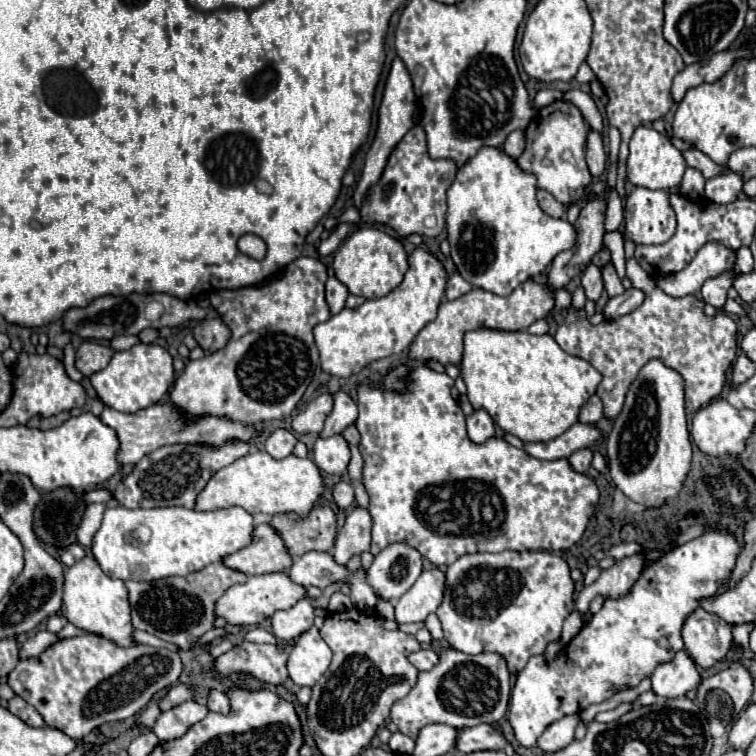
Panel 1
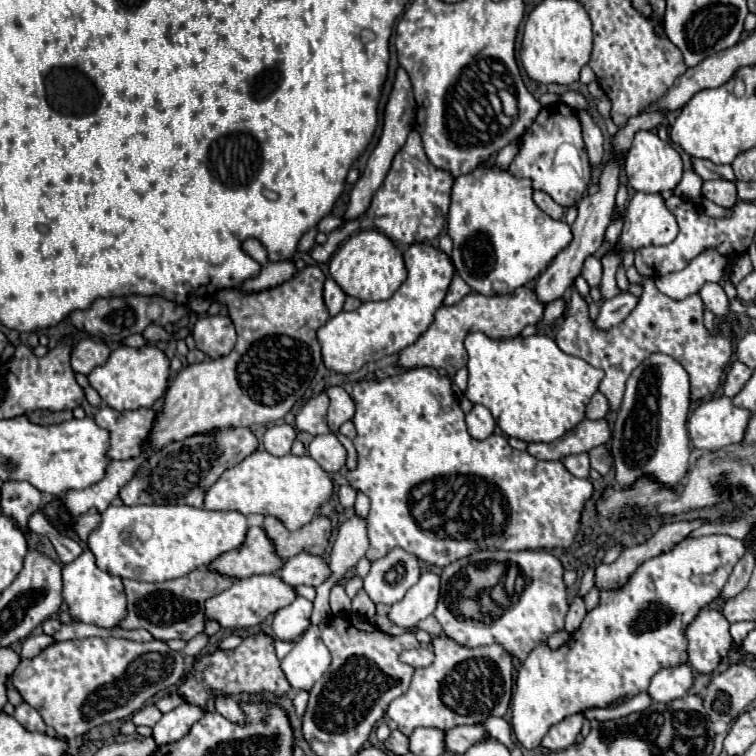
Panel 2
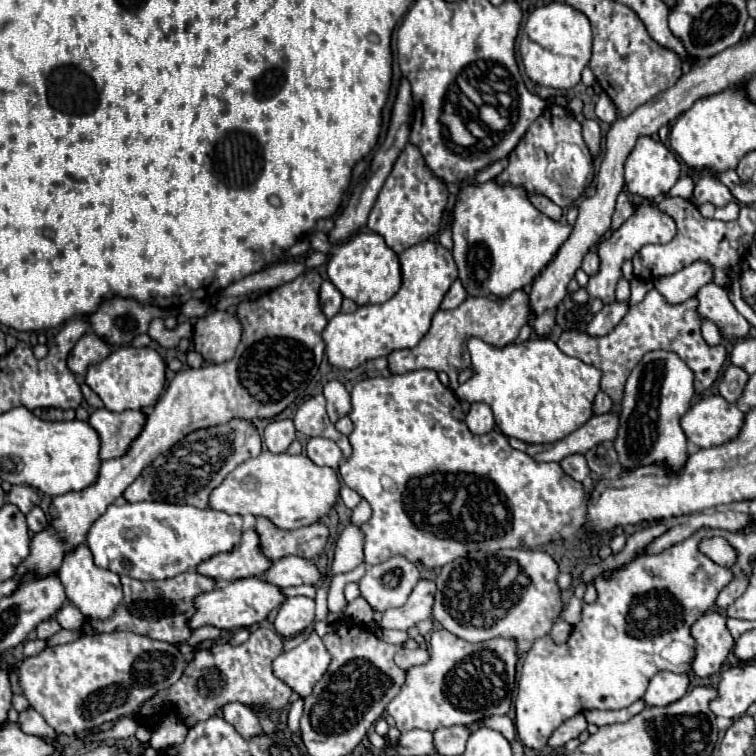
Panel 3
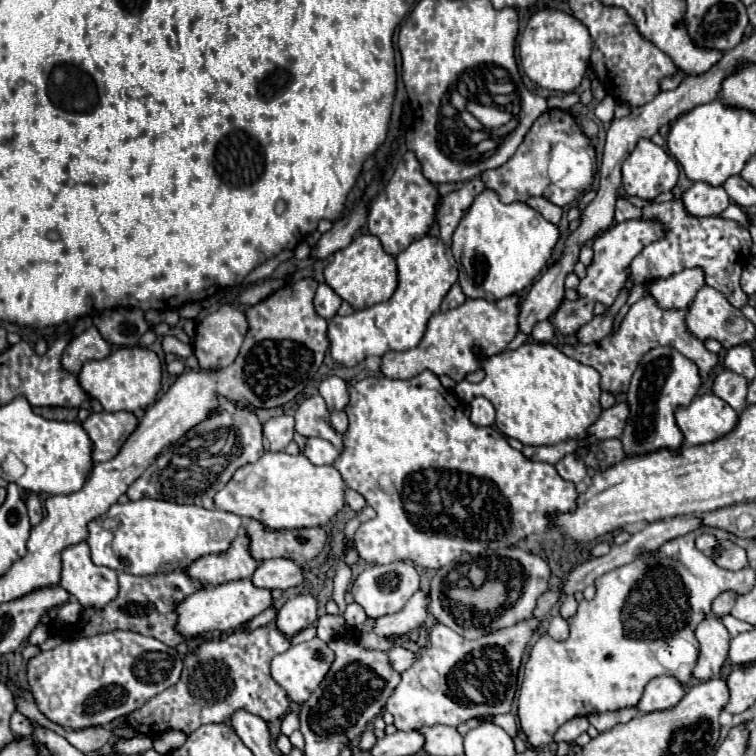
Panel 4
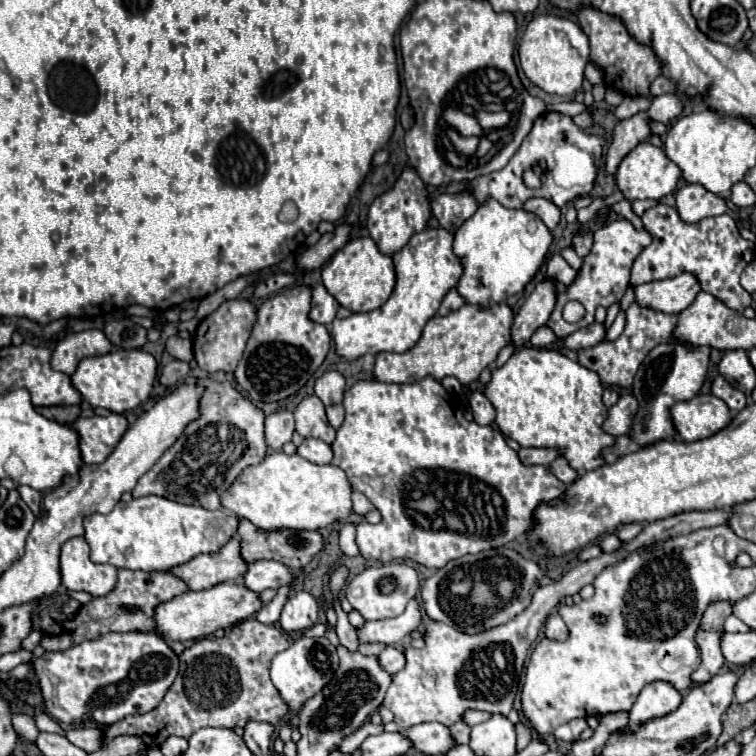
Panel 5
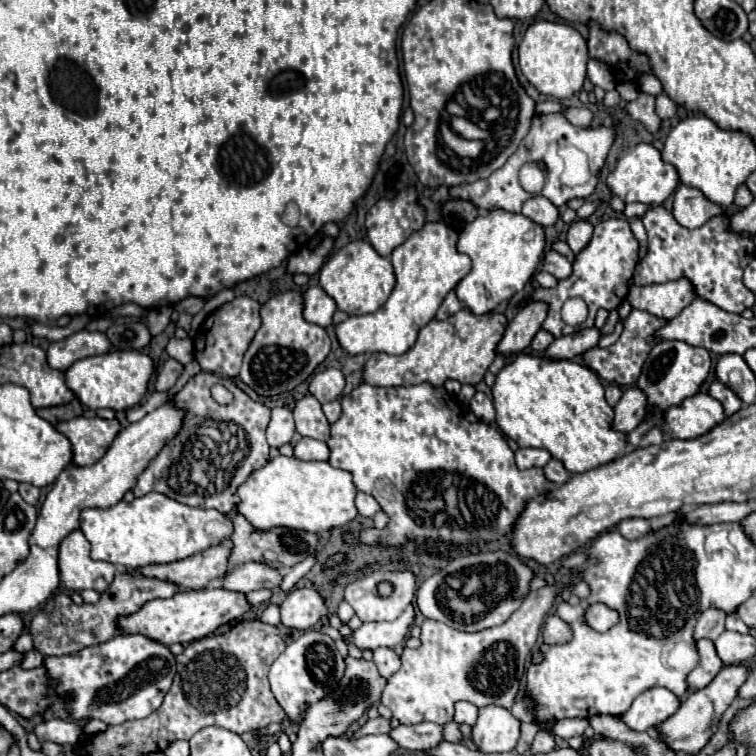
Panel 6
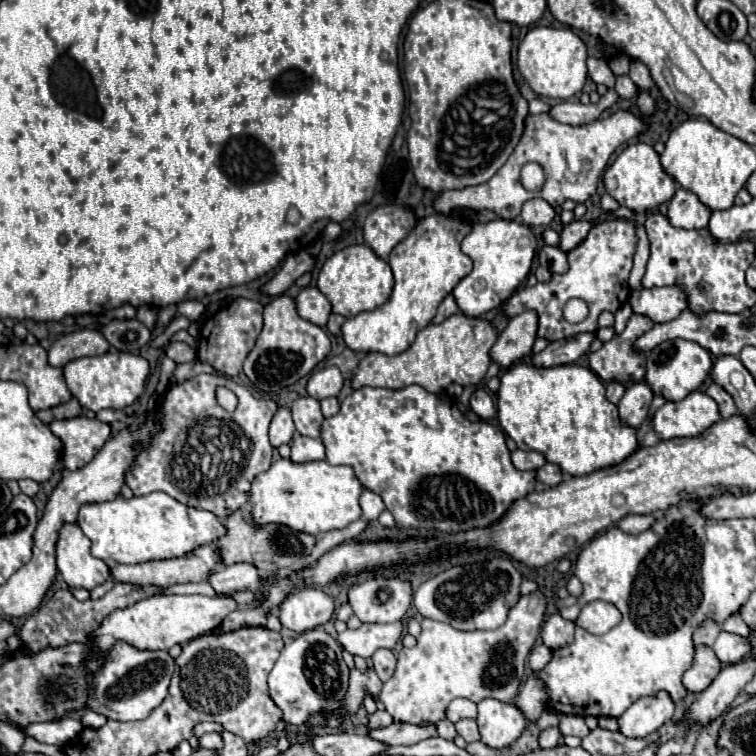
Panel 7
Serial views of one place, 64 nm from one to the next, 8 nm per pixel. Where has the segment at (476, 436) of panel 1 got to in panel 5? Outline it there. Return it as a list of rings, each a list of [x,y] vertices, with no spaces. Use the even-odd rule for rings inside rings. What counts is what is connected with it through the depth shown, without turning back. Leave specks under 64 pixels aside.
[[[480,390],[472,392],[470,408],[474,414],[474,422],[478,422],[478,424],[492,424],[494,422],[494,406]]]

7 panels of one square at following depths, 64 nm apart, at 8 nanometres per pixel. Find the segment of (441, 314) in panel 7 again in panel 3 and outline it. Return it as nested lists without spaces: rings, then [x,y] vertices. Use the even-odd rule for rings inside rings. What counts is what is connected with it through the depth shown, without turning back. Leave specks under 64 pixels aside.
[[[456,280],[452,286],[450,286],[450,290],[448,290],[448,294],[444,296],[444,302],[442,302],[442,310],[450,310],[450,308],[456,308],[456,306],[460,306],[464,300],[466,300],[466,290],[464,290],[464,286],[462,286],[462,282],[460,280]]]

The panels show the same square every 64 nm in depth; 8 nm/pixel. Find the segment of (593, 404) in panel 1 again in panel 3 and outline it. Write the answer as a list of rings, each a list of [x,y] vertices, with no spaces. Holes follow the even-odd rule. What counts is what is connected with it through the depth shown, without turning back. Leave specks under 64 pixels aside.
[[[598,392],[596,398],[594,398],[594,416],[606,414],[610,410],[612,410],[612,400],[604,392]]]

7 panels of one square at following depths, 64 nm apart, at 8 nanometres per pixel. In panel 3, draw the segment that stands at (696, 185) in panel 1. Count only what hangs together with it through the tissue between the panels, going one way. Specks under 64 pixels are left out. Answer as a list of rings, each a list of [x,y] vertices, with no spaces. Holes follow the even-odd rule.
[[[688,174],[688,176],[684,176],[684,178],[680,178],[678,182],[676,182],[676,186],[668,192],[668,196],[680,196],[680,198],[690,198],[692,200],[692,192],[694,192],[694,178]]]

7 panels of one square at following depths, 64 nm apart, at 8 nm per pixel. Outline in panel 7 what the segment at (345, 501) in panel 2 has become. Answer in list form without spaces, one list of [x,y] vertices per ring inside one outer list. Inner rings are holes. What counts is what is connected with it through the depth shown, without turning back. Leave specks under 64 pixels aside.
[[[364,490],[360,494],[360,508],[362,508],[362,516],[366,520],[376,520],[380,516],[380,512],[384,510],[384,502],[378,494],[374,494],[370,490]]]

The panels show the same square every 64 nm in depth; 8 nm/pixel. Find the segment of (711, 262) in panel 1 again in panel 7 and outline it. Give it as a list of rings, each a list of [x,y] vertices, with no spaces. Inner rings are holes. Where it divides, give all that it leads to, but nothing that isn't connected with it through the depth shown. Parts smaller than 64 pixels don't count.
[[[654,286],[632,290],[628,302],[634,312],[650,316],[656,324],[670,322],[688,308],[686,294],[682,294],[680,286]]]

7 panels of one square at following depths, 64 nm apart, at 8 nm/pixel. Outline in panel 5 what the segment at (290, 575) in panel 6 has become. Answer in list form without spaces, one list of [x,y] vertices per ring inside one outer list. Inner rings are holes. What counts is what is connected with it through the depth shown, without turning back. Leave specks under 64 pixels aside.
[[[284,586],[284,588],[280,588],[278,594],[276,594],[276,598],[274,598],[272,602],[264,604],[264,608],[256,614],[256,620],[262,622],[262,624],[274,624],[274,622],[278,622],[278,618],[280,618],[280,610],[282,610],[282,606],[284,606],[284,600],[288,598],[290,588],[292,588],[292,586]]]

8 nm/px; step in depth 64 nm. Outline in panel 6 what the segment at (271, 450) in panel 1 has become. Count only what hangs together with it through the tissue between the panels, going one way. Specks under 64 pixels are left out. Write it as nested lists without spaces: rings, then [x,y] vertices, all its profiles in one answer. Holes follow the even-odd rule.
[[[274,408],[268,430],[266,430],[266,440],[272,448],[280,448],[282,444],[290,442],[294,436],[294,418],[292,410],[288,408]]]

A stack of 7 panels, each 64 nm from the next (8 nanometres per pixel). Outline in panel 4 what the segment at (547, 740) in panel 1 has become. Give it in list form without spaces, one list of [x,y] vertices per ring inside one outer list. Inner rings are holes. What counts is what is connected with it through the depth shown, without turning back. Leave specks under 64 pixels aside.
[[[578,716],[578,718],[572,718],[570,722],[566,722],[566,724],[562,724],[560,728],[558,728],[558,732],[554,734],[554,742],[558,744],[558,742],[572,742],[572,740],[576,740],[582,732],[586,732],[588,730],[588,720],[586,720],[586,716]]]

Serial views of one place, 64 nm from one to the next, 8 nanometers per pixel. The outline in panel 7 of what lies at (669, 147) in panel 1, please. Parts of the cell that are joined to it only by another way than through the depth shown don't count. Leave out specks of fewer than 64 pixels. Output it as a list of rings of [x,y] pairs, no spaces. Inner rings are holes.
[[[642,142],[628,146],[622,154],[618,154],[616,162],[604,174],[604,186],[606,186],[606,192],[612,198],[616,198],[620,206],[634,210],[636,214],[658,210],[658,206],[668,202],[676,192],[676,182],[670,174],[662,170],[658,152],[650,144],[642,144]]]

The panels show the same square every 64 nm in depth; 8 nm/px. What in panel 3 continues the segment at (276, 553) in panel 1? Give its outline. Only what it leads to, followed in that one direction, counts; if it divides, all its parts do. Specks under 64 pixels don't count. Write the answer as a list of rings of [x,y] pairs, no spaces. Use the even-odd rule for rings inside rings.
[[[250,528],[244,530],[240,544],[232,552],[208,558],[196,570],[218,582],[232,582],[250,576],[262,576],[270,568],[270,562],[272,560],[266,558],[258,546],[258,534],[254,534],[254,528]]]

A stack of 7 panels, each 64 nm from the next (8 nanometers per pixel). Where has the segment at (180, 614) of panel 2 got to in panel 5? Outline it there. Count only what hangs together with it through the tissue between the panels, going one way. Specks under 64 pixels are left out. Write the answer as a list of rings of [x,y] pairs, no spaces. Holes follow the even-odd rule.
[[[118,570],[116,588],[94,602],[84,604],[72,618],[62,614],[62,604],[48,606],[40,616],[40,630],[44,634],[42,646],[44,650],[66,650],[70,646],[80,644],[82,640],[92,640],[108,632],[156,632],[154,630],[154,606],[168,602],[170,598],[188,592],[186,582],[170,572],[134,572],[134,570]]]

